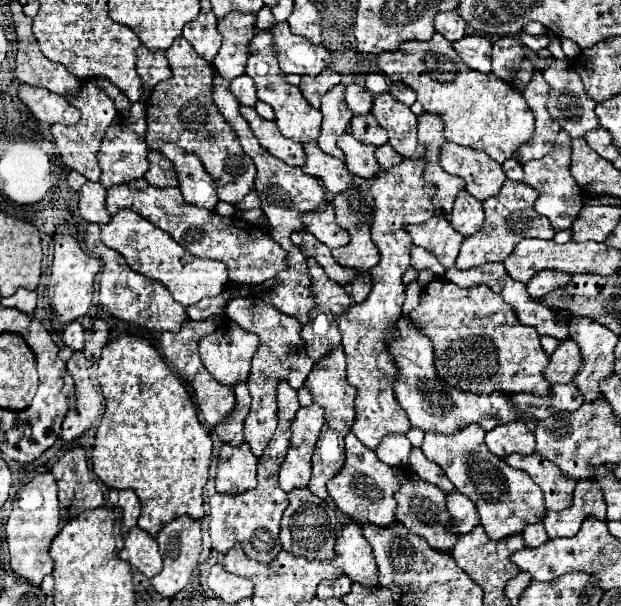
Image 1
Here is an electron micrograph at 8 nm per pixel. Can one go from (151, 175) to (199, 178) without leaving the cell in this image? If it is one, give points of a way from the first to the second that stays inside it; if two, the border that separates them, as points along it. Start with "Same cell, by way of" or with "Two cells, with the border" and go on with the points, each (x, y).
Two cells, with the border (160, 151), (163, 155), (165, 155), (167, 159), (169, 159), (171, 163), (173, 163), (173, 167), (177, 172), (178, 186)

